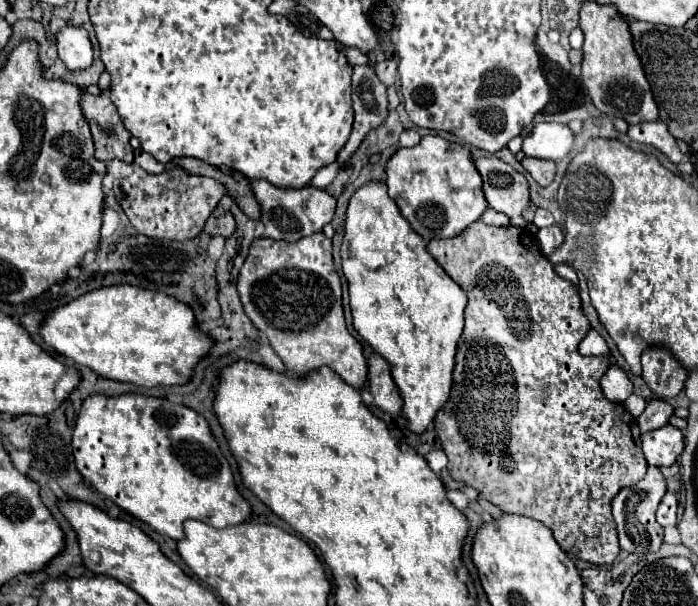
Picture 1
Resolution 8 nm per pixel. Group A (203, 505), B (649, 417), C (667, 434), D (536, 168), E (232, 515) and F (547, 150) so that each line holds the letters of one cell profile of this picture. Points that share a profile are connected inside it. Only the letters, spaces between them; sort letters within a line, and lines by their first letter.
A E
B
C
D
F

